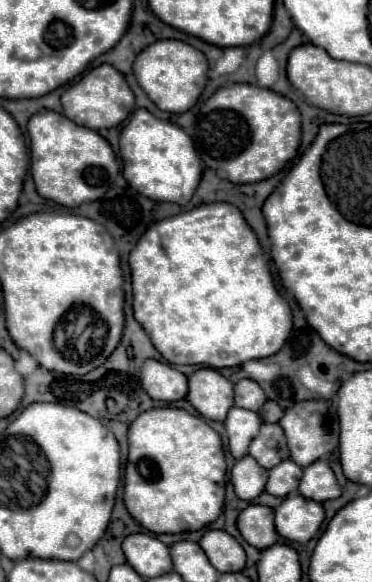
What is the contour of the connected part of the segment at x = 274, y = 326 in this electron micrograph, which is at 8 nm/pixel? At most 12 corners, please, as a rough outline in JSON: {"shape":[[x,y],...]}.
{"shape":[[241,211],[153,223],[133,313],[171,365],[277,353],[293,323]]}

